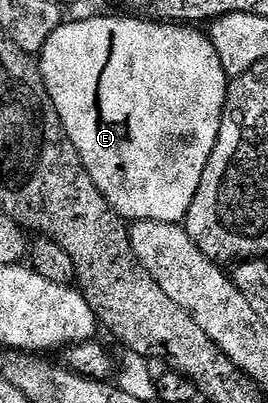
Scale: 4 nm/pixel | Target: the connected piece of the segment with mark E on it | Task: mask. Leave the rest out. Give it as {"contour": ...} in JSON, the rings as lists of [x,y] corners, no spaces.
{"contour":[[[90,17],[87,21],[70,21],[58,25],[52,35],[48,35],[48,43],[44,43],[40,54],[40,72],[42,82],[56,107],[66,128],[66,136],[76,147],[82,165],[88,171],[96,187],[104,195],[111,209],[127,222],[159,221],[169,225],[179,224],[192,207],[192,199],[196,199],[196,191],[200,187],[200,179],[204,179],[204,167],[208,167],[208,159],[216,147],[216,139],[220,135],[222,112],[226,106],[226,90],[228,78],[220,63],[220,55],[210,42],[209,36],[202,33],[201,28],[187,27],[182,23],[157,23],[141,21],[138,17]]]}

